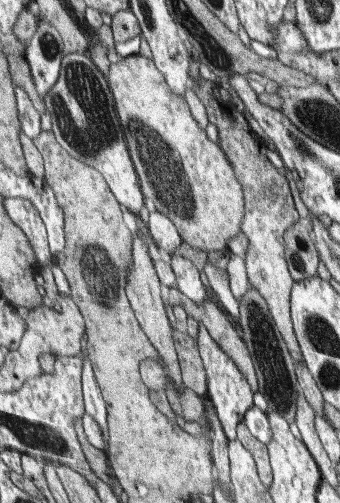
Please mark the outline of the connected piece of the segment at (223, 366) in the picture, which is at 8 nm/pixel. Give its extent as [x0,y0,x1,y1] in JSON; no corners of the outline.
[198,323,253,440]

